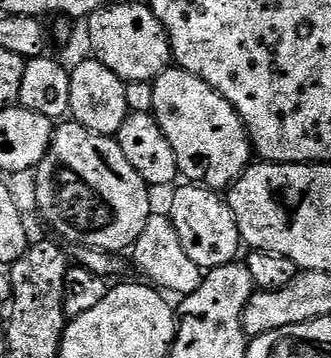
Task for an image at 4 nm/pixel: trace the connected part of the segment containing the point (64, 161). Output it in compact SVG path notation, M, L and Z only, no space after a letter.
M72 119L61 124L54 128L53 142L49 144L47 155L35 170L38 211L45 216L46 223L62 237L62 242L74 241L74 246L82 249L97 249L100 253L114 255L124 254L124 249L125 252L132 250L139 235L143 235L143 227L147 227L147 219L155 213L149 202L150 186L139 179L135 167L127 163L123 151L119 151L119 143L113 137L87 131L87 127Z

